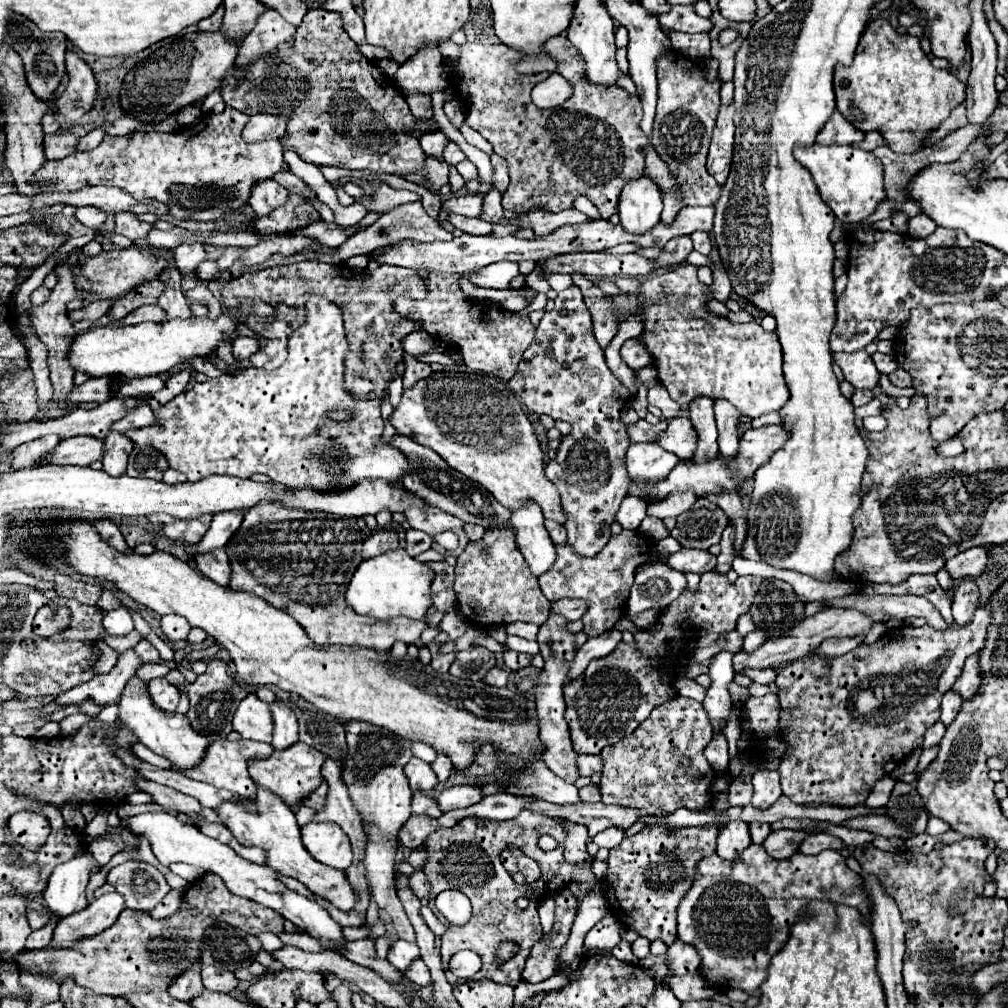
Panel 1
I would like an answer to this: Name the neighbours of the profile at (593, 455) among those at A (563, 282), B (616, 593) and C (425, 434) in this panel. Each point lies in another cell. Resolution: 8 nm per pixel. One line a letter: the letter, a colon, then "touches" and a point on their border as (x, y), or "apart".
A: touches (565, 288)
B: touches (591, 556)
C: touches (559, 494)

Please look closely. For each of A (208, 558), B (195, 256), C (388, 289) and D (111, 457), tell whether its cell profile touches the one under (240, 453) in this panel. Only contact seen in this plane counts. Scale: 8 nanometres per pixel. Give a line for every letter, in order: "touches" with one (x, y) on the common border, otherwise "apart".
A: apart
B: apart
C: touches (346, 342)
D: touches (129, 438)

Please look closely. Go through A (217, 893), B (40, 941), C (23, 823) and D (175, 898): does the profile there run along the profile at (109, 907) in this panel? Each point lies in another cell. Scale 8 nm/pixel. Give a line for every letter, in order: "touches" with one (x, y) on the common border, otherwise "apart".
A: touches (89, 937)
B: touches (52, 933)
C: apart
D: apart

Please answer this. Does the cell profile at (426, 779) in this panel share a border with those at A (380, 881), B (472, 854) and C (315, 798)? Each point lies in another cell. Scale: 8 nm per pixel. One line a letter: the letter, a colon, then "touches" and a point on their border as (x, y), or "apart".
A: touches (405, 775)
B: apart
C: apart

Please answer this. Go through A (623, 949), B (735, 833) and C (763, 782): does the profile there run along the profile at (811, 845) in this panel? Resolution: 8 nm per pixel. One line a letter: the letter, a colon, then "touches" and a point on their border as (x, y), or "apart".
A: apart
B: apart
C: apart

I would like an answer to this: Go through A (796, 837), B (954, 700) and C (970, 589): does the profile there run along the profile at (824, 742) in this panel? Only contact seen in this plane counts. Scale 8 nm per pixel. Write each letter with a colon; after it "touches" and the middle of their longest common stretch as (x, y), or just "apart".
A: apart
B: touches (940, 702)
C: touches (969, 622)

